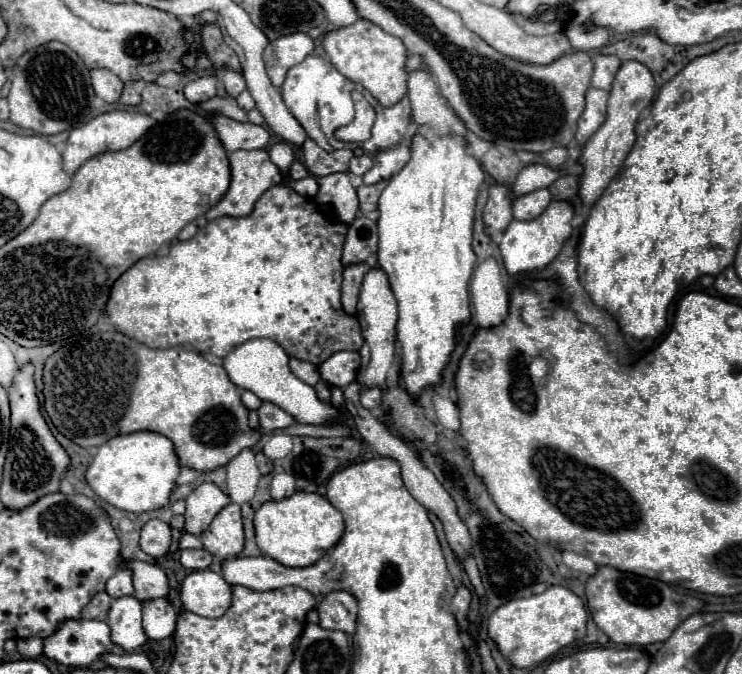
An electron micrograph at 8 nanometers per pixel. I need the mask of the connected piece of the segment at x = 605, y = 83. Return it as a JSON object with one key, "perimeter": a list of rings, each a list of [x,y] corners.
{"perimeter":[[[603,54],[595,56],[595,70],[593,70],[591,86],[601,88],[601,90],[611,90],[613,78],[619,68],[621,68],[621,60],[617,56],[603,56]]]}

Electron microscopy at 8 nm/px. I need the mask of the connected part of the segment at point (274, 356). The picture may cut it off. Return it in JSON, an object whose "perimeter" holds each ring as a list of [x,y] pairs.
{"perimeter":[[[253,338],[247,340],[245,344],[237,346],[233,352],[229,352],[223,358],[223,368],[229,374],[229,380],[245,390],[253,390],[253,394],[261,396],[263,402],[273,402],[275,406],[283,408],[289,412],[297,422],[301,424],[327,424],[341,416],[341,412],[331,406],[331,402],[321,402],[315,394],[315,388],[299,380],[291,370],[289,370],[289,356],[283,352],[283,348],[269,340],[269,338]]]}

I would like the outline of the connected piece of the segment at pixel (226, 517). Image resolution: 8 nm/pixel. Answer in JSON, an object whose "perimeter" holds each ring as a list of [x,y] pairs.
{"perimeter":[[[237,504],[225,506],[215,516],[215,520],[203,532],[203,548],[221,560],[241,554],[243,522],[241,522],[241,508]]]}

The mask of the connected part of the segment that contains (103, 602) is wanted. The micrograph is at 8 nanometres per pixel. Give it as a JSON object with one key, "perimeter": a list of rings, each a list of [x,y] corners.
{"perimeter":[[[107,592],[95,594],[95,596],[91,598],[91,602],[85,606],[85,610],[83,610],[83,616],[81,616],[81,618],[107,620],[107,612],[109,612],[109,608],[111,608],[111,602],[113,602],[113,598],[111,598]]]}

